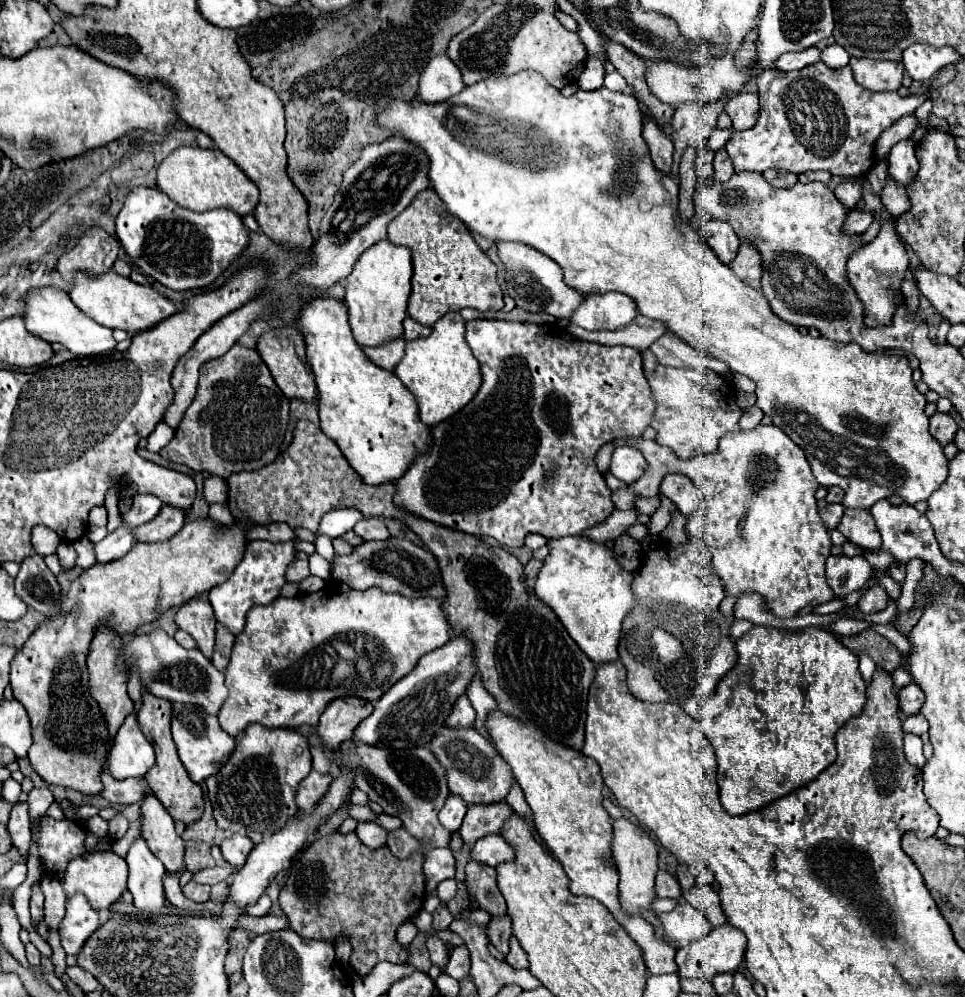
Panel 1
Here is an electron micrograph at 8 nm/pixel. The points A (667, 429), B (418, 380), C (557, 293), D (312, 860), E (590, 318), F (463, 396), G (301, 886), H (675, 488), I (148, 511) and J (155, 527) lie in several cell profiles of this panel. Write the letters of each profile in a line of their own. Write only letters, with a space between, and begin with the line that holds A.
A
B F
C
D G
E
H
I
J

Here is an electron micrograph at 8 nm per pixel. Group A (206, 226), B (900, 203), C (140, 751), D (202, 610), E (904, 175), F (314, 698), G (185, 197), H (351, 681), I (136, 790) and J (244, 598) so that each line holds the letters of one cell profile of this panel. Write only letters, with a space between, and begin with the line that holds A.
A
B
C
D
E
F H
G
I
J

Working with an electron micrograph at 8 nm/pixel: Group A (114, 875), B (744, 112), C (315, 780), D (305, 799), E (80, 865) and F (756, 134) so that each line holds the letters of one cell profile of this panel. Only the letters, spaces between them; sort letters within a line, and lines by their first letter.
A E
B
C D
F

